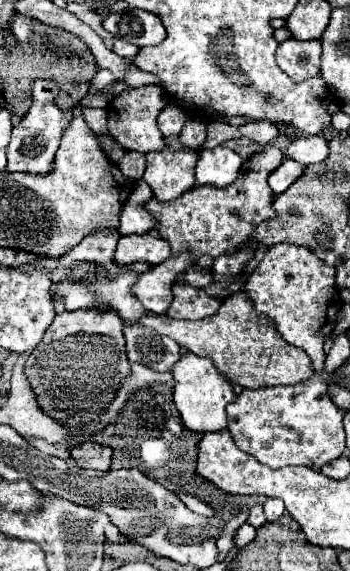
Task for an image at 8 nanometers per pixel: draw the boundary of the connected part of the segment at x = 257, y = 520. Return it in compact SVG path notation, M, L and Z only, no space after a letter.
M253 506L251 508L251 514L249 514L249 518L247 518L247 524L251 524L253 528L259 528L259 526L263 526L265 524L265 514L263 514L263 506Z

